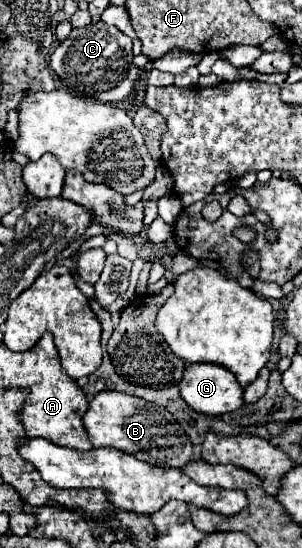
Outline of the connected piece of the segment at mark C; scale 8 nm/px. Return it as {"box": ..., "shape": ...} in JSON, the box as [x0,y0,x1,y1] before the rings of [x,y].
{"box":[50,22,138,102],"shape":[[[92,22],[86,28],[72,30],[50,56],[50,68],[68,86],[74,96],[94,98],[100,102],[124,100],[138,80],[138,68],[132,64],[132,40],[104,22]]]}

